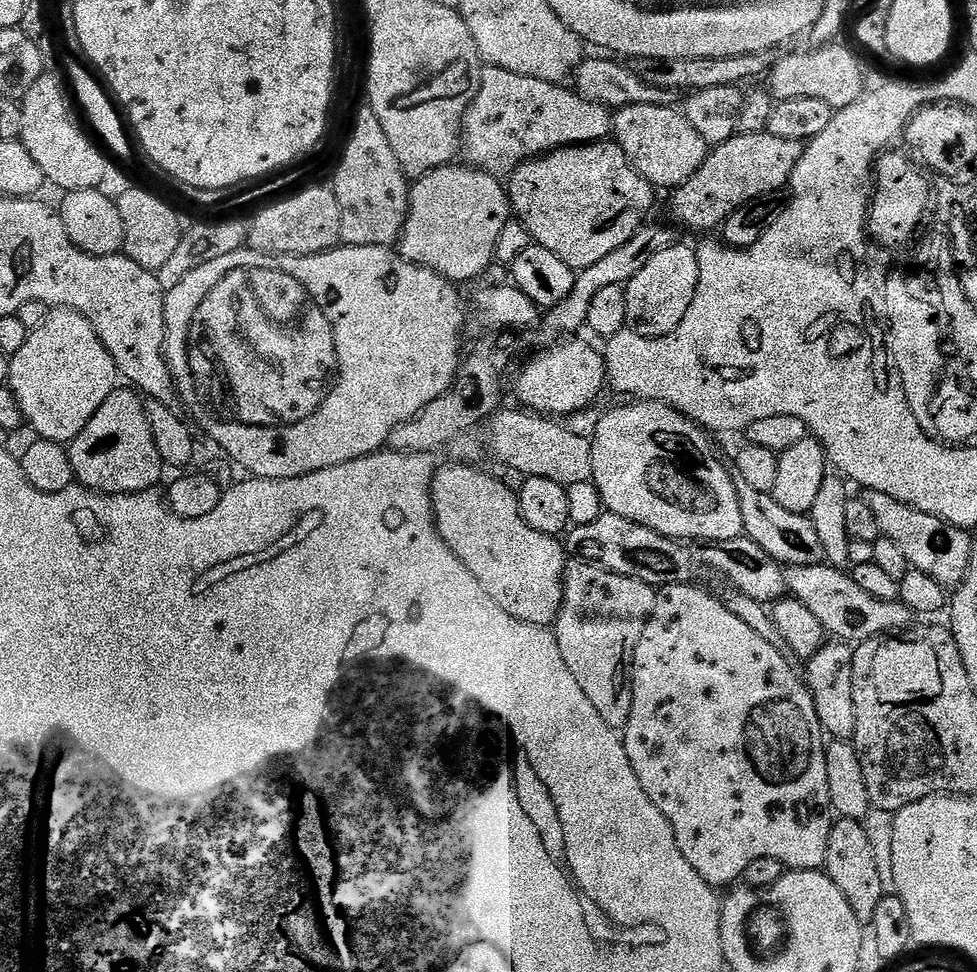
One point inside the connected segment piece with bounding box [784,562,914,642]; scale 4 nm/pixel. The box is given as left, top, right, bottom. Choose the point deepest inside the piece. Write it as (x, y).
(847, 613)

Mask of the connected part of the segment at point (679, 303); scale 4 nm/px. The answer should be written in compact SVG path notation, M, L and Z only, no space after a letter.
M683 242L671 244L634 274L634 278L626 285L626 310L628 319L633 325L652 324L653 336L670 334L686 318L686 310L690 310L690 302L694 302L694 294L698 290L698 258L696 248L687 248Z

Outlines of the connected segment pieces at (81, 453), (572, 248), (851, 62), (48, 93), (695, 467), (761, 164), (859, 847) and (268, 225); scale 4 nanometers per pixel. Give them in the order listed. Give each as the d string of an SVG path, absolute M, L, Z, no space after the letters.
M117 386L110 398L98 406L94 418L86 422L82 434L73 438L68 457L75 483L89 488L93 494L128 496L131 492L146 492L155 489L156 483L166 473L158 446L154 446L154 434L150 434L144 400L128 386Z
M615 142L577 144L525 160L507 177L506 187L515 219L523 222L535 243L558 254L558 258L573 270L594 266L594 262L606 258L606 254L618 250L618 246L626 246L633 234L645 227L654 195L652 185L638 175L635 166Z
M833 42L812 46L809 47L809 52L792 52L789 56L781 55L775 66L766 73L766 87L768 93L772 95L773 101L779 102L790 98L819 98L821 102L826 102L826 106L830 106L833 110L854 106L854 102L858 102L858 98L866 91L864 68L860 65L859 58L846 45L840 43Z
M45 74L38 78L38 82L34 82L34 86L30 86L20 104L22 134L19 139L26 146L26 150L30 150L34 162L42 166L45 181L49 185L57 184L61 193L100 188L108 176L109 157L103 151L100 153L88 141L87 134L80 129L80 124L72 113L73 101L66 91L65 81L61 80L51 74Z
M637 399L621 404L624 404L621 408L612 408L597 419L596 431L591 438L594 458L591 481L596 485L601 505L616 516L681 542L729 540L742 535L742 510L738 510L732 472L724 469L723 462L716 457L708 441L709 433L661 400Z
M768 131L758 134L740 132L731 136L726 142L715 145L693 176L675 189L673 196L676 197L672 200L672 212L676 215L677 222L685 224L692 232L708 232L711 228L719 229L724 220L730 218L734 210L738 210L738 206L746 206L746 202L759 196L779 193L779 188L783 184L785 187L791 181L794 166L798 164L798 158L802 158L804 153L804 145L803 140L794 142L790 138L778 138Z
M840 818L833 823L824 868L834 886L842 890L846 902L850 902L850 910L854 910L861 925L871 925L874 913L878 910L878 902L882 902L886 889L882 886L882 878L878 875L878 861L874 859L874 850L866 838L866 830L861 821Z
M301 187L295 194L285 196L276 204L261 207L248 224L247 247L277 256L318 256L337 247L341 239L340 207L336 193L331 187L312 187Z

